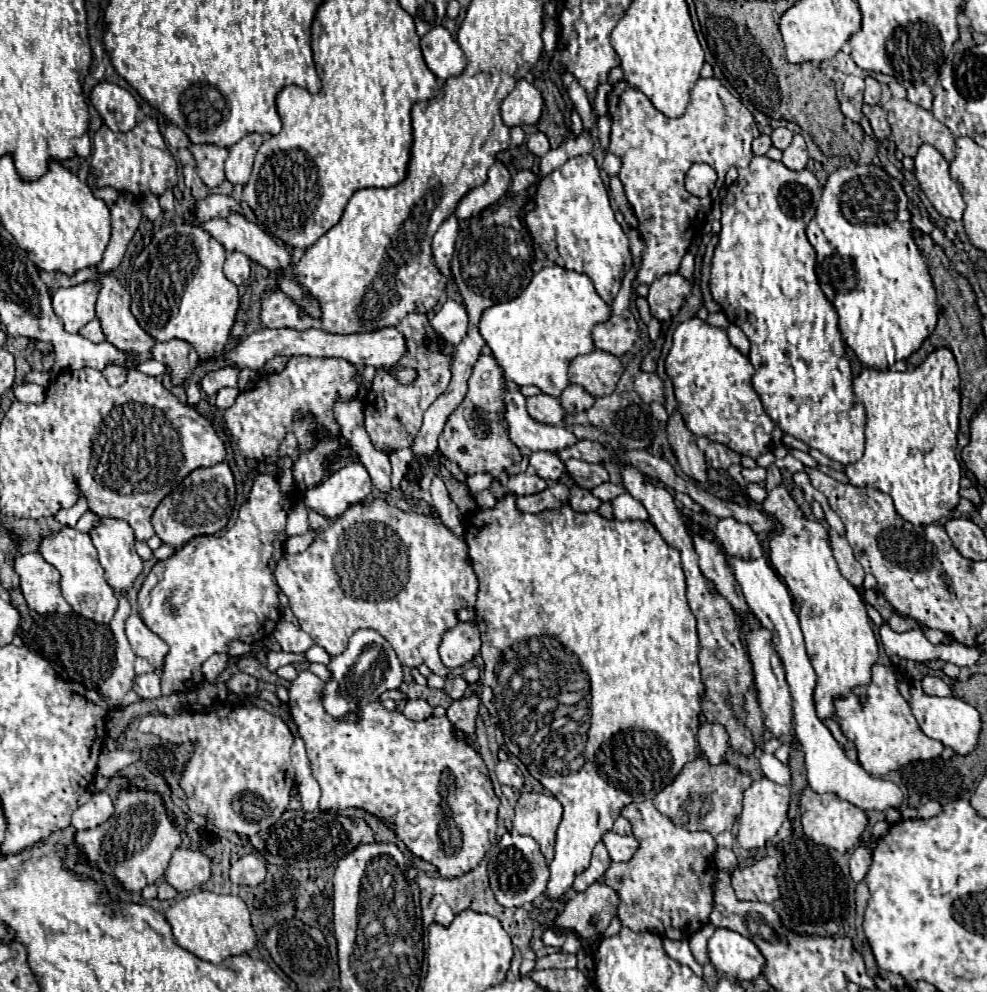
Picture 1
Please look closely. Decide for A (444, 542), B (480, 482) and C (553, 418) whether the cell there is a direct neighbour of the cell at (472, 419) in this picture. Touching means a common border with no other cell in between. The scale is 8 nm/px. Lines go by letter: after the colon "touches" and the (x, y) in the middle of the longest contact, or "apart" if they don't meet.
A: apart
B: touches (481, 471)
C: apart

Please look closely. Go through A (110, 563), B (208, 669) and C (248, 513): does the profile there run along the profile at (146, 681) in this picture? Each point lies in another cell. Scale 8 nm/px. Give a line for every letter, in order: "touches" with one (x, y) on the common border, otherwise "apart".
A: apart
B: apart
C: touches (160, 684)

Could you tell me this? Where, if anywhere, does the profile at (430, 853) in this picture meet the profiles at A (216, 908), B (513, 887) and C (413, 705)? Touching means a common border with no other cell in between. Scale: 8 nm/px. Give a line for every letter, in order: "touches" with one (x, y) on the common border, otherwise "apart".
A: apart
B: touches (490, 848)
C: touches (415, 719)

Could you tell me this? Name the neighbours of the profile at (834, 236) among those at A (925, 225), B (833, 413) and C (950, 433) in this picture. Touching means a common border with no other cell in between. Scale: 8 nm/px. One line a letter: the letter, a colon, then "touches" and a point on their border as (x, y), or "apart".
A: touches (910, 220)
B: touches (817, 275)
C: touches (876, 368)

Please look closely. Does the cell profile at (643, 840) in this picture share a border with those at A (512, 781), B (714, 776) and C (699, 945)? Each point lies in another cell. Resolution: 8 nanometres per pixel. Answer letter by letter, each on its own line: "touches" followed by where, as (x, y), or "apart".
A: apart
B: touches (680, 826)
C: touches (698, 930)

